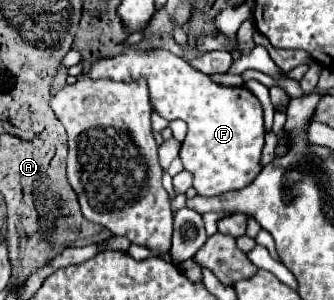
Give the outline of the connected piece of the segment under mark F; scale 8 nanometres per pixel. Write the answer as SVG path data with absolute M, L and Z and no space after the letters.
M128 51L118 57L102 59L96 61L90 69L92 79L112 79L112 81L122 81L122 83L132 83L144 79L150 91L150 103L152 109L168 121L173 119L184 119L188 125L188 135L182 143L180 149L180 159L184 169L194 173L192 186L198 195L222 195L226 191L236 191L244 189L254 181L254 165L262 165L262 149L264 149L264 113L260 101L246 91L244 87L222 87L216 85L208 79L208 75L196 71L190 67L182 57L176 57L170 51L148 51L148 53L138 53L138 51Z

